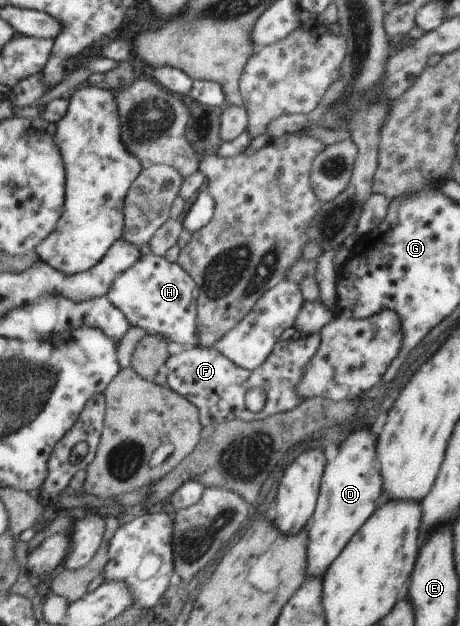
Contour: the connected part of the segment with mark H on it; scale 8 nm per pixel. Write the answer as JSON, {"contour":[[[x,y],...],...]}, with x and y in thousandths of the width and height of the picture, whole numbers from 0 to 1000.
{"contour":[[[324,403],[248,444],[233,473],[239,484],[265,497],[283,521],[313,526],[320,535],[352,534],[370,545],[422,553],[435,546],[426,526],[430,470],[422,446],[391,423]]]}

